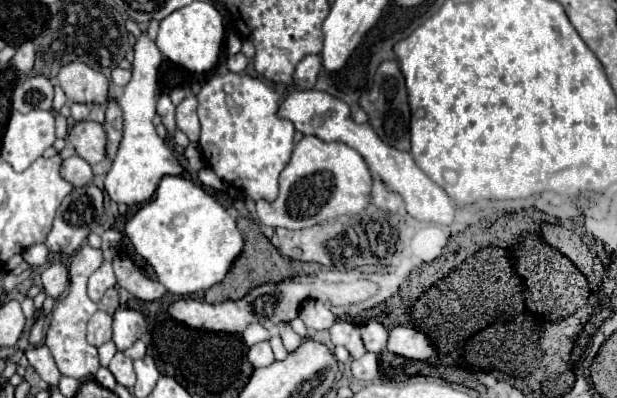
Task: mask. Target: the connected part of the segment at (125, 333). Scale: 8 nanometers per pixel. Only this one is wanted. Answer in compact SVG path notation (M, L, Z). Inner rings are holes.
M117 308L113 316L113 342L119 350L129 348L147 332L145 318L131 308Z

